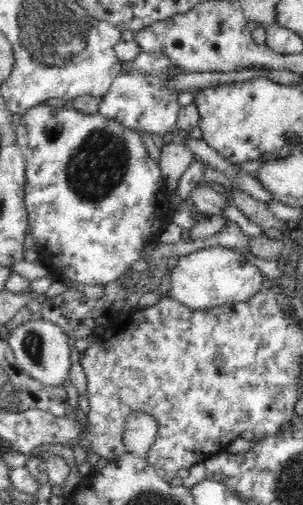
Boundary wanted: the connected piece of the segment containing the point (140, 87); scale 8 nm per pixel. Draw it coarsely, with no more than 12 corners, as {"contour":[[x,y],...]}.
{"contour":[[123,71],[97,112],[140,135],[176,126],[171,75]]}

